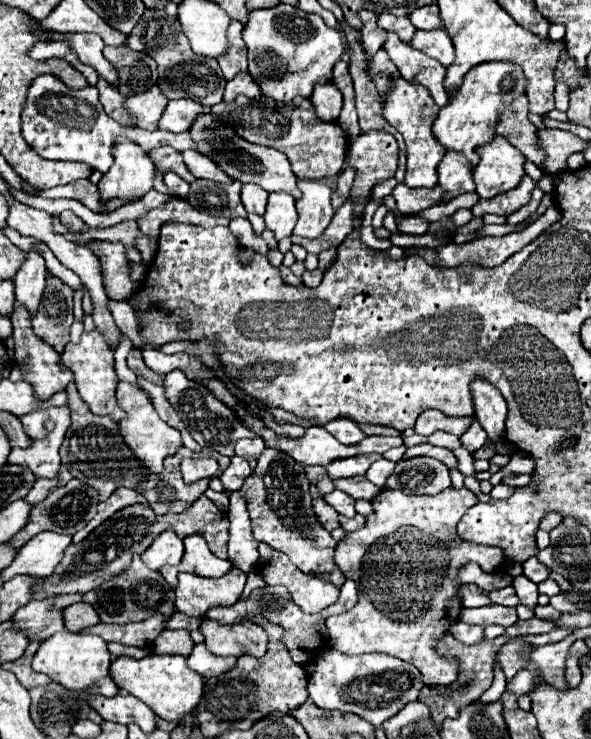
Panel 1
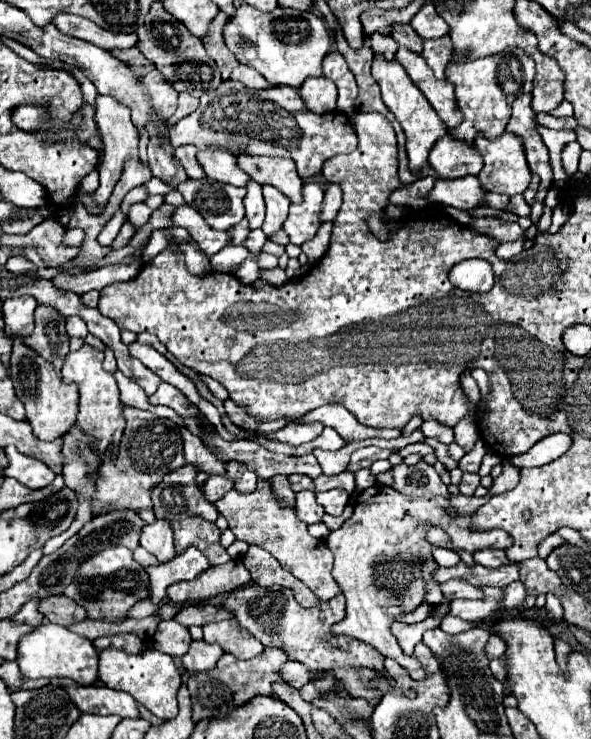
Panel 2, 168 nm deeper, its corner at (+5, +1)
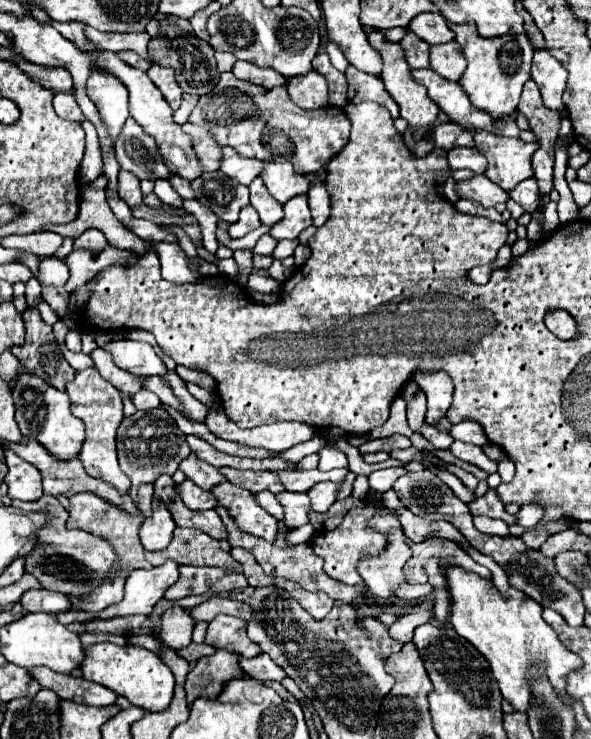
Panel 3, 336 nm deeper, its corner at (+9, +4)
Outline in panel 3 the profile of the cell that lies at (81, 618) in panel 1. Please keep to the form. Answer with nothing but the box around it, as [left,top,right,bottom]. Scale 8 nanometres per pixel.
[19,589,71,615]

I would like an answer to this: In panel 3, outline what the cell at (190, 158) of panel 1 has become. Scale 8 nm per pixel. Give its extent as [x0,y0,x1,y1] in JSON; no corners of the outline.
[221,147,263,185]

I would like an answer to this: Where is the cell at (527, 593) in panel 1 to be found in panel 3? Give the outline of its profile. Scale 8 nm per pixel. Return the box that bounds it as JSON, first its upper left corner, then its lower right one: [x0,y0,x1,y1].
[393,583,433,603]

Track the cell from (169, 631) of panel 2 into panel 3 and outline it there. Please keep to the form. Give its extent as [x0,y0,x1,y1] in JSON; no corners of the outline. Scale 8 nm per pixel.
[159,607,195,651]

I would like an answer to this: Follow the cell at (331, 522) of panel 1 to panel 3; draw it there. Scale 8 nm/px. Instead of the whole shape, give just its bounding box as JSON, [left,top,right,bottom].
[275,491,311,529]

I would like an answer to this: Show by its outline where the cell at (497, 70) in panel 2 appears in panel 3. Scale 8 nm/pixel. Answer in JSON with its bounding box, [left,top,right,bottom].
[449,21,533,119]

